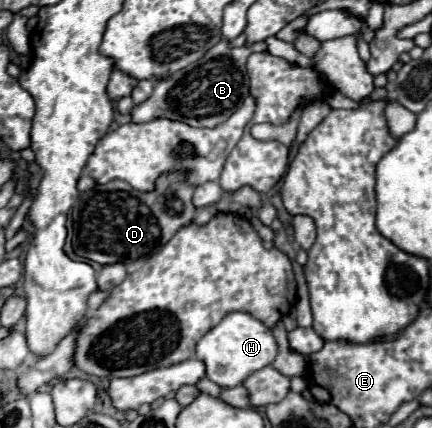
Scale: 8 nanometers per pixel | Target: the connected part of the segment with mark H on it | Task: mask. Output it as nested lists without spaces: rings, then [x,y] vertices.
[[[228,313],[214,329],[210,329],[196,345],[196,359],[204,361],[206,377],[220,387],[236,387],[248,375],[270,365],[276,357],[276,341],[272,331],[248,313]]]

